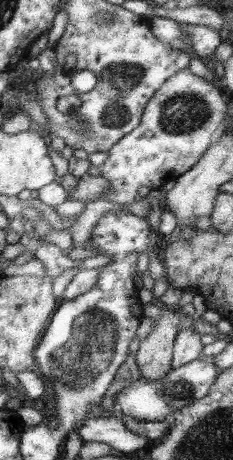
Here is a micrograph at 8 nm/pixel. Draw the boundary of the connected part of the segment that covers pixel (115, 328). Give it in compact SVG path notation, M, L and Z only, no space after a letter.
M116 209L110 210L107 213L102 215L102 218L98 223L96 223L93 227L91 239L85 244L85 246L91 242L95 249L92 251L98 251L98 254L109 256L111 261L107 265L100 267L100 279L98 279L98 283L90 289L90 291L86 291L79 297L75 299L63 301L57 307L56 312L52 315L52 318L49 320L48 326L44 330L42 334L42 339L36 349L34 350L34 357L36 359L36 365L38 369L40 369L40 373L42 373L42 379L47 384L47 390L50 390L52 393L52 403L54 404L54 415L56 415L56 419L58 419L57 428L61 429L63 432L67 433L72 431L72 429L79 427L80 421L82 419L88 418L92 413L90 412L90 407L92 405L100 405L100 401L104 399L106 391L108 391L108 387L110 387L110 383L114 381L114 377L118 368L126 361L128 358L128 347L130 347L130 342L134 337L136 337L136 331L138 331L138 325L140 325L141 320L144 318L144 305L141 303L139 299L139 290L137 289L136 285L134 284L134 274L136 273L137 269L137 261L138 256L140 254L146 254L146 248L148 244L148 235L150 232L153 232L153 229L149 225L149 220L144 217L137 217L136 215L131 215L125 209Z

